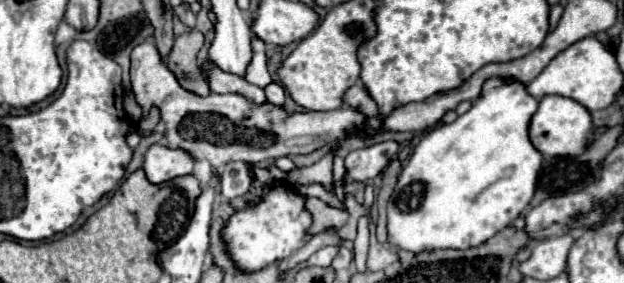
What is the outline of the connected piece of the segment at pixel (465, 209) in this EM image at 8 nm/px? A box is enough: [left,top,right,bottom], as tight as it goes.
[388,77,544,253]

